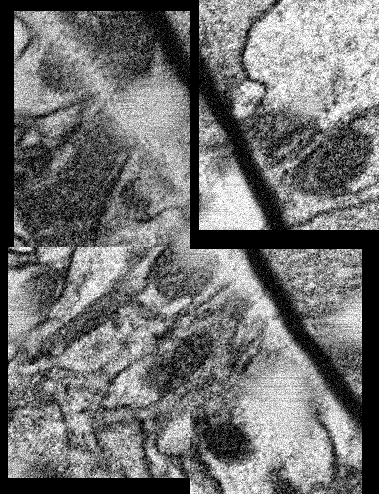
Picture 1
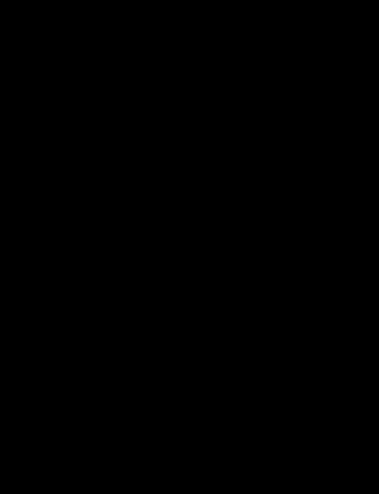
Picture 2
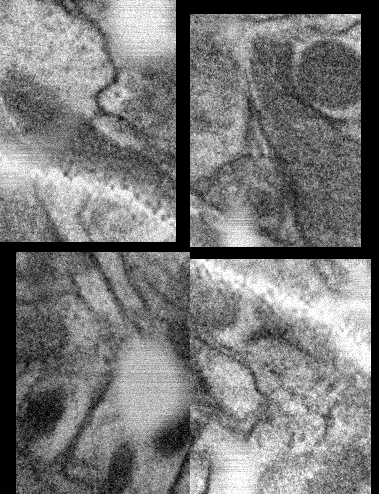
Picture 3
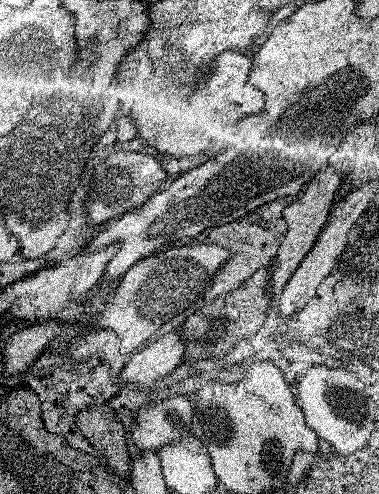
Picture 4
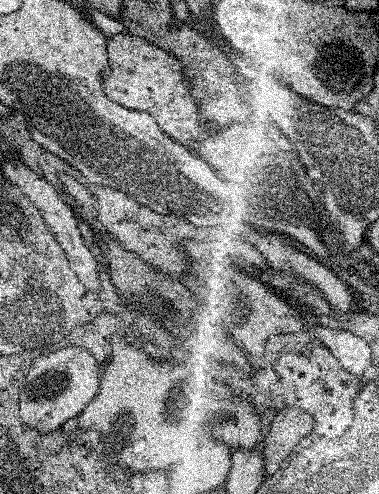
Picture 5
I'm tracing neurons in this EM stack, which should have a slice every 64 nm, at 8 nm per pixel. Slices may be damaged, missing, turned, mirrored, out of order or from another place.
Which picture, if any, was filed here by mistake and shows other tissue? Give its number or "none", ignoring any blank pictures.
none

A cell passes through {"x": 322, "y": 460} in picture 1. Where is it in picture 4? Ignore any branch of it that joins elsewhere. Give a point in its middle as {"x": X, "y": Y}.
{"x": 253, "y": 430}

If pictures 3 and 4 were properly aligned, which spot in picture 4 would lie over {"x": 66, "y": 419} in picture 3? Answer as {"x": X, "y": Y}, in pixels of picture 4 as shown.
{"x": 330, "y": 420}

